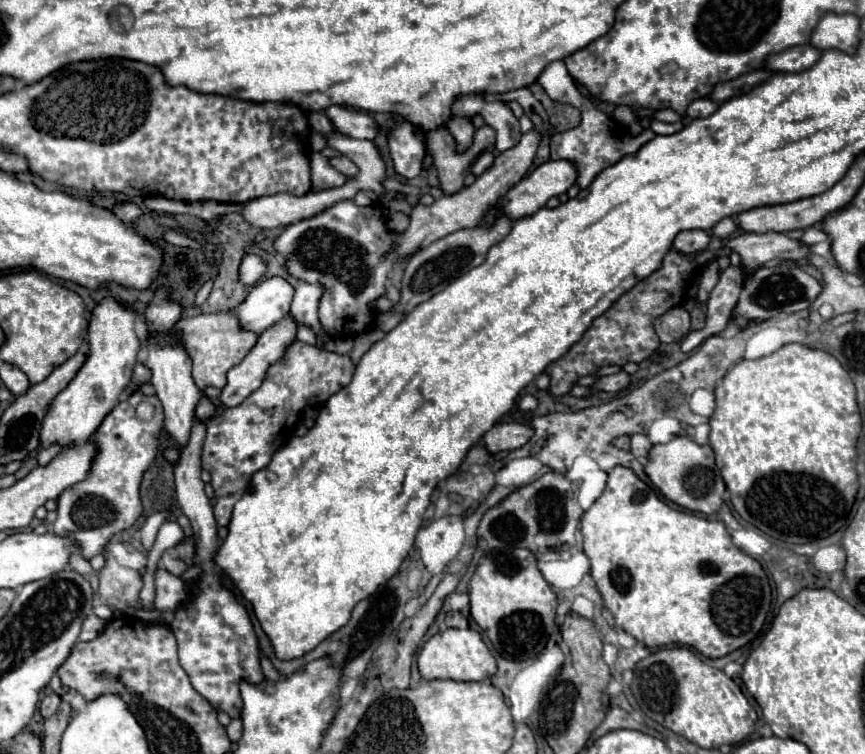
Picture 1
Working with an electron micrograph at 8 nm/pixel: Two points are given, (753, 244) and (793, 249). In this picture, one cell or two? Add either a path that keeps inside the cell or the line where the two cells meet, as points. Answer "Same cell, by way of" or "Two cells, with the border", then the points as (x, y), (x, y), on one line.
Same cell, by way of (772, 237)

